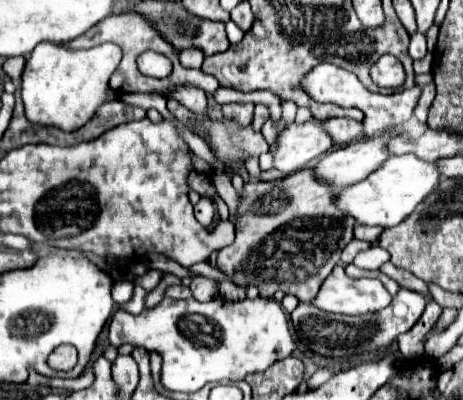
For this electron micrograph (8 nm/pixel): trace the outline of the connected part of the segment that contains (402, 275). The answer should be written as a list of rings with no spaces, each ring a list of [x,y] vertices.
[[[388,261],[388,263],[384,263],[384,265],[380,267],[380,271],[382,271],[384,275],[392,277],[394,281],[398,281],[398,283],[400,283],[400,287],[404,287],[404,289],[412,289],[412,291],[418,291],[418,293],[422,293],[422,295],[426,295],[426,297],[428,297],[426,283],[424,283],[422,279],[418,279],[418,277],[410,275],[408,271],[402,271],[402,269],[394,267],[390,261]]]

